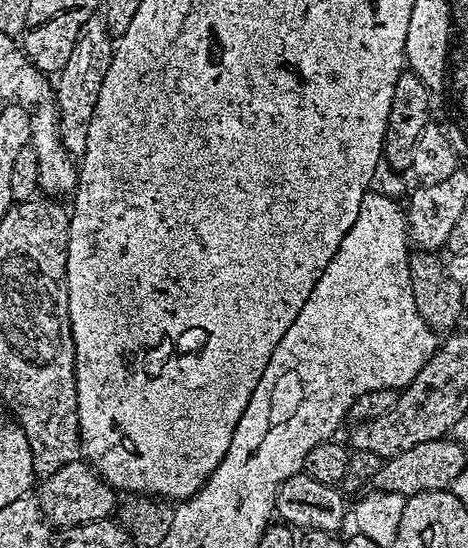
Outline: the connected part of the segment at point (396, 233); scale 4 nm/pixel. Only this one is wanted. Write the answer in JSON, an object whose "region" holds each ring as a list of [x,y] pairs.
{"region":[[[368,190],[363,196],[357,222],[349,226],[349,234],[345,234],[337,254],[333,254],[317,286],[313,286],[313,294],[309,294],[305,306],[301,306],[301,314],[293,318],[293,326],[289,326],[285,338],[277,342],[265,374],[261,374],[261,382],[257,382],[249,406],[245,406],[245,414],[241,414],[241,422],[237,422],[237,430],[233,430],[233,442],[229,442],[223,463],[208,479],[211,488],[219,488],[219,500],[227,500],[227,496],[239,496],[239,500],[243,500],[239,512],[247,516],[251,532],[263,532],[268,527],[270,516],[275,512],[279,485],[304,471],[309,450],[336,435],[339,423],[347,420],[349,406],[353,406],[361,394],[369,394],[369,390],[406,388],[435,353],[436,333],[417,310],[411,285],[404,205],[375,191]]]}

